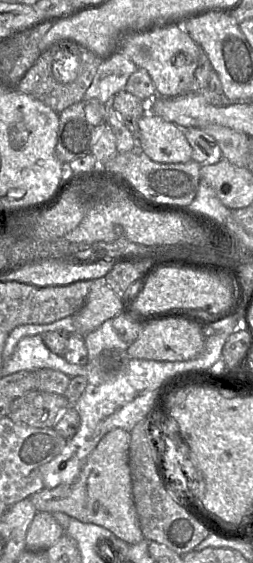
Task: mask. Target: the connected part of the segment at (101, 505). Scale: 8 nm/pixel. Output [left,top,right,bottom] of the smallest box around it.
[32,428,144,545]

